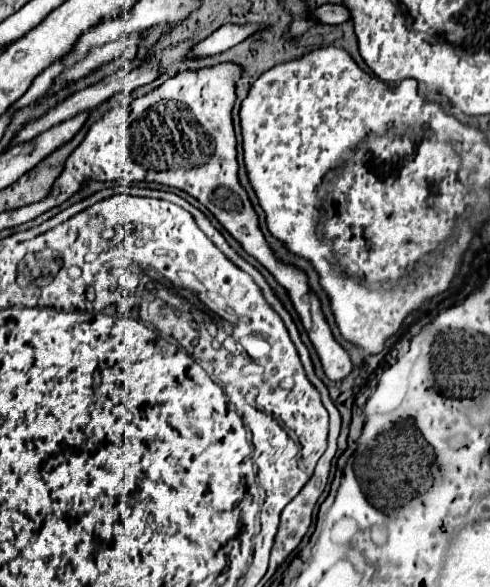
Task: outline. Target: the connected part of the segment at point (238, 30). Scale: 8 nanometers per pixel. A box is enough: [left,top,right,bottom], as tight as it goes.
[191,25,259,57]

